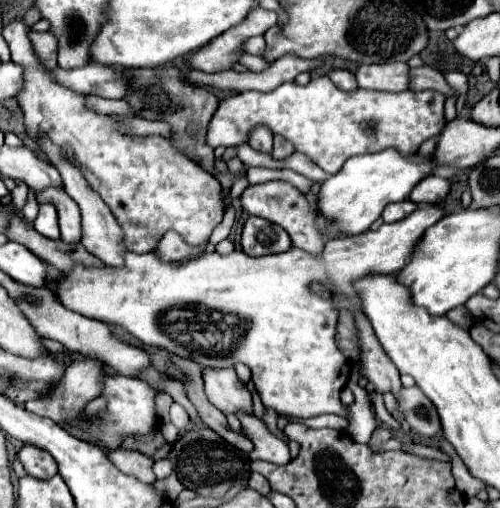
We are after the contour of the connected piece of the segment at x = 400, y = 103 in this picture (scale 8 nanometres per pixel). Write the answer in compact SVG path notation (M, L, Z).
M314 77L304 87L282 83L268 93L242 91L224 99L208 125L208 145L232 147L248 143L252 129L266 125L272 133L288 139L298 153L308 155L312 163L334 175L352 155L384 149L396 149L404 157L416 153L424 141L436 137L444 127L444 101L446 97L436 91L384 93L356 89L344 93L332 85L330 77Z

